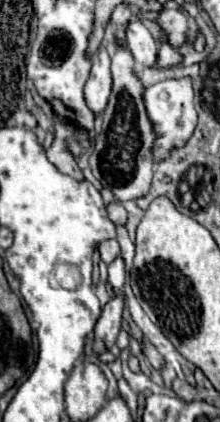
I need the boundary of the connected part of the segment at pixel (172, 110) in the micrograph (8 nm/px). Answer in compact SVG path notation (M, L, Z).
M181 78L181 80L163 80L159 84L153 84L149 88L145 88L143 92L143 102L147 108L147 116L153 124L153 132L155 132L155 142L153 142L153 158L165 160L169 158L171 150L175 148L183 148L197 124L197 114L193 108L193 86L189 78Z

